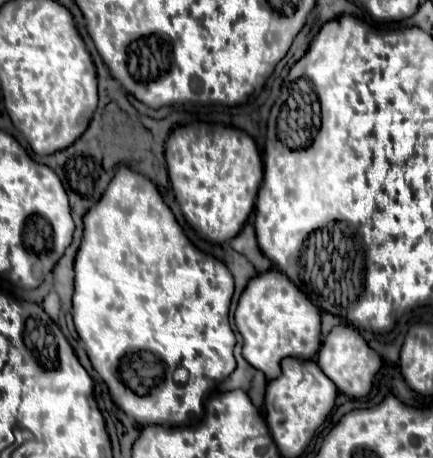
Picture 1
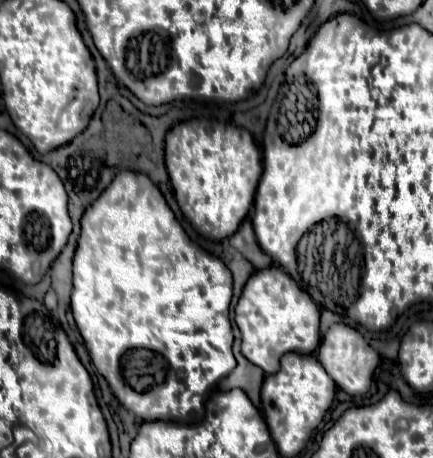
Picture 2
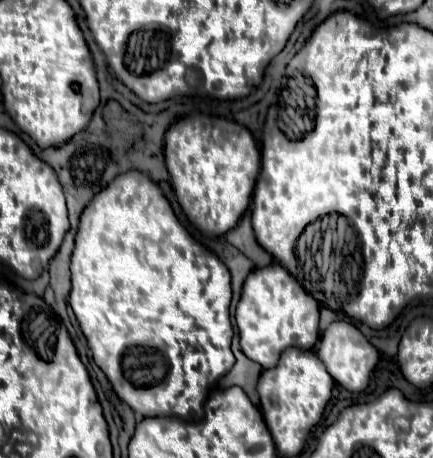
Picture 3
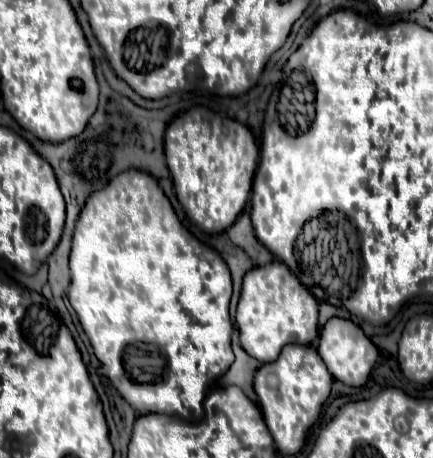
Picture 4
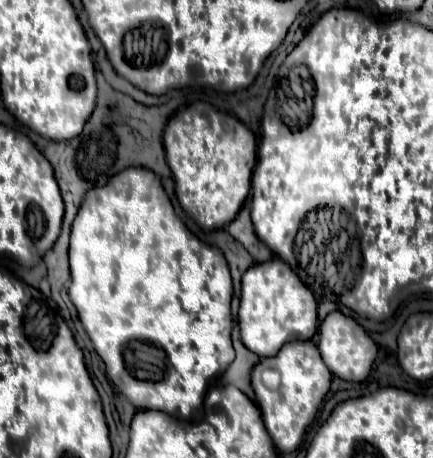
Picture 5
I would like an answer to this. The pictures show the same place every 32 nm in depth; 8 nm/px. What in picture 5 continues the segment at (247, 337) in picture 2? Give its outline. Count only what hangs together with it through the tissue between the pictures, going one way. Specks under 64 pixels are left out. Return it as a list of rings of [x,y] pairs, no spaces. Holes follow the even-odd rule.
[[[274,256],[266,262],[252,264],[244,272],[238,320],[242,342],[260,358],[274,356],[286,342],[310,340],[316,334],[316,298],[290,266],[282,258]]]

